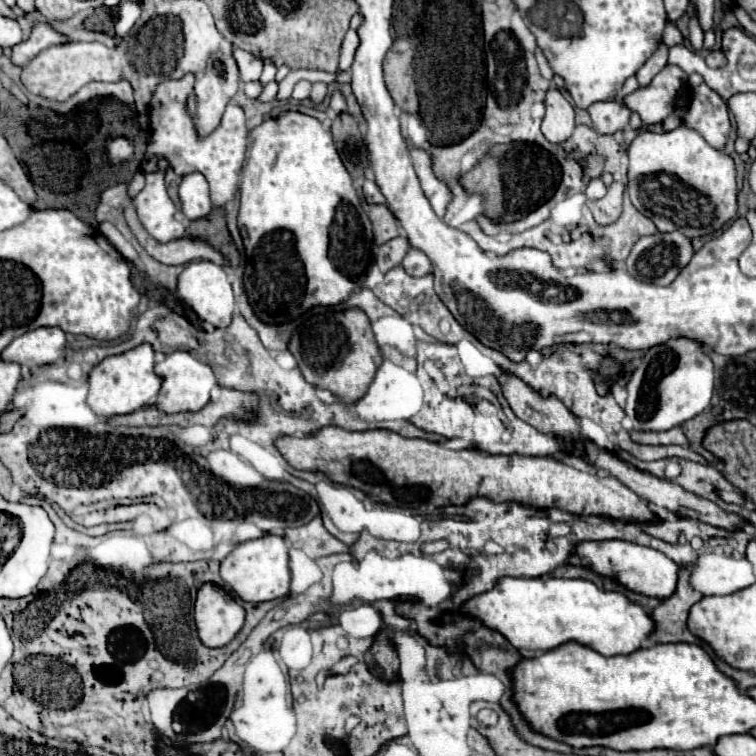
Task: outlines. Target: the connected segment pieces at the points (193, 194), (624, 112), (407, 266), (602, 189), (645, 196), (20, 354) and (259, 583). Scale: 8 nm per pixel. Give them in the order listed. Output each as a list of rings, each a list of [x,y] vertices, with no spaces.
[[[189,173],[183,177],[179,185],[179,197],[183,201],[183,213],[191,221],[205,217],[213,209],[209,197],[209,183],[201,173]]]
[[[621,99],[593,103],[587,111],[593,119],[593,127],[599,129],[599,133],[615,133],[623,129],[629,123],[631,115],[631,111],[627,109],[627,105],[623,105]]]
[[[411,247],[409,251],[407,251],[407,255],[405,255],[405,259],[403,259],[403,269],[409,273],[409,275],[413,275],[413,277],[421,277],[421,275],[427,275],[429,271],[431,271],[431,261],[429,261],[429,257],[423,253],[423,251],[419,251],[419,249],[415,249],[415,247]]]
[[[591,179],[585,193],[589,195],[589,199],[601,199],[607,193],[607,187],[605,187],[605,183],[601,179]]]
[[[679,125],[671,131],[649,131],[641,129],[627,149],[629,169],[627,169],[627,193],[631,203],[639,213],[649,217],[661,233],[681,231],[691,239],[701,235],[711,235],[719,231],[737,213],[737,183],[735,165],[729,155],[713,149],[697,131],[687,125]]]
[[[37,327],[13,339],[5,347],[1,357],[17,361],[27,367],[39,367],[63,359],[63,351],[65,351],[65,333],[59,327]]]
[[[265,535],[253,541],[245,541],[237,545],[223,561],[221,561],[221,577],[223,581],[243,599],[243,601],[271,601],[285,597],[289,593],[289,549],[277,535]]]

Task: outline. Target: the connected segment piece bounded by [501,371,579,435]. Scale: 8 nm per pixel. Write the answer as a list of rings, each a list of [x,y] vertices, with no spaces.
[[[505,371],[505,383],[501,385],[507,403],[511,405],[513,413],[539,429],[541,433],[563,435],[565,431],[577,435],[579,427],[573,421],[571,411],[555,397],[543,397],[537,389],[521,381],[517,375]]]

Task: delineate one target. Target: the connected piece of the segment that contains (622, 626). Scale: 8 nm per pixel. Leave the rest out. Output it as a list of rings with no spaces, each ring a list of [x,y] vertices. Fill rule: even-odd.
[[[553,575],[539,579],[499,579],[491,591],[469,599],[461,611],[479,617],[487,627],[501,631],[519,651],[551,651],[563,643],[575,641],[601,655],[621,655],[641,649],[643,641],[655,631],[649,609],[631,601],[625,593],[603,591],[587,579],[564,579]]]

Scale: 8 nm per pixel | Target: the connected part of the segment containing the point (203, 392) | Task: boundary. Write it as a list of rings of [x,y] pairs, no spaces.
[[[173,351],[173,353],[165,355],[157,363],[157,375],[165,375],[165,383],[159,391],[155,405],[165,413],[197,411],[197,409],[205,407],[211,399],[211,389],[217,385],[213,369],[207,363],[195,359],[189,351]]]

